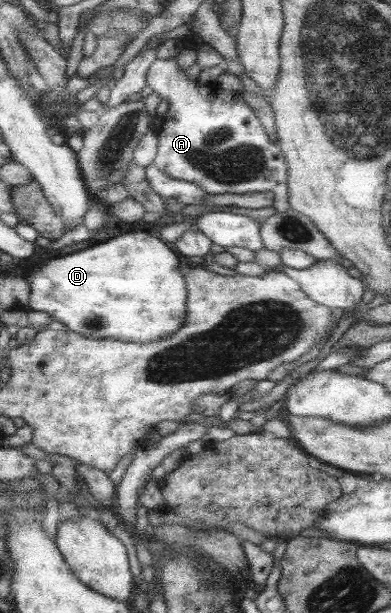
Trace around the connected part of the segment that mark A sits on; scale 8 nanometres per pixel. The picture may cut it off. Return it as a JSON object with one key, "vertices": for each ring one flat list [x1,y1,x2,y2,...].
{"vertices":[[175,57,155,59,150,63,145,75,145,85,150,87,160,99,166,99,168,106,162,115,152,116,151,130,157,137,152,167,178,181,196,184,207,195,244,194,270,192,273,195,273,211,282,213,288,209,287,165,281,149,271,142,255,113,246,105,241,93,222,90,217,85,194,83,186,78,174,64]]}

